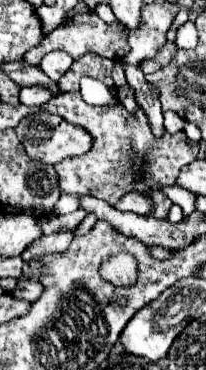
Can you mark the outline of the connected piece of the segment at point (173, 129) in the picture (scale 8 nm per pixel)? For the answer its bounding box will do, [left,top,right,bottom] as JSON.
[164,111,184,133]

